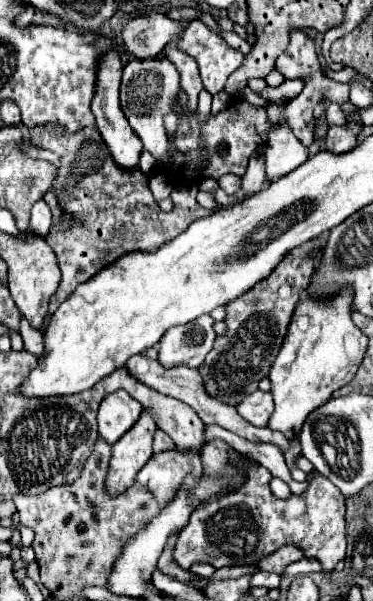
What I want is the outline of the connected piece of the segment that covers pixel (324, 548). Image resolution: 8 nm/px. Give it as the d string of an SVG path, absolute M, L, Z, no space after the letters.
M263 465L251 467L243 487L195 511L189 525L177 537L175 563L189 569L193 563L205 561L221 569L239 565L239 561L259 561L283 545L294 544L303 550L305 557L317 559L327 569L335 569L345 559L347 547L345 499L341 491L315 471L305 493L291 495L291 499L277 499L269 489L269 481L271 473Z

